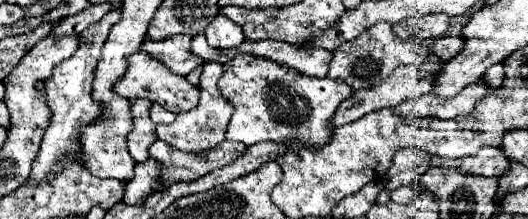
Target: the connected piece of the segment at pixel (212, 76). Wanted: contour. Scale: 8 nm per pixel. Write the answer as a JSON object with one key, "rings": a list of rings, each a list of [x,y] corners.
{"rings":[[[205,62],[203,64],[201,84],[199,84],[199,92],[201,92],[199,104],[189,112],[177,114],[177,120],[173,124],[157,124],[159,140],[167,142],[171,148],[177,148],[181,152],[193,152],[193,154],[201,154],[223,142],[225,126],[227,126],[229,118],[233,116],[233,104],[227,98],[223,98],[223,94],[219,92],[217,82],[219,82],[221,74],[223,74],[221,62]]]}

